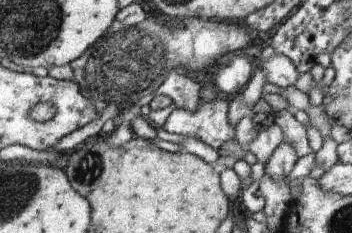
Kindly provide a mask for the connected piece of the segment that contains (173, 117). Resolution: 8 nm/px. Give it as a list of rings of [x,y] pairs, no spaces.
[[[220,93],[215,100],[199,98],[195,111],[176,108],[168,115],[163,125],[168,133],[194,137],[208,147],[218,150],[228,139],[236,136],[236,127],[232,129],[228,122],[229,101]]]

